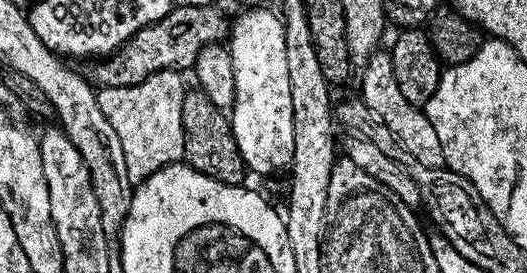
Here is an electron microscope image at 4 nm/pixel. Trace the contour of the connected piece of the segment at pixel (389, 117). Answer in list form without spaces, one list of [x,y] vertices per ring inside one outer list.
[[[380,50],[374,52],[369,58],[366,68],[362,69],[363,92],[361,98],[389,130],[393,130],[393,138],[421,162],[421,166],[426,168],[442,168],[445,165],[445,150],[441,150],[441,141],[437,139],[437,130],[433,130],[433,122],[429,122],[426,111],[423,108],[413,106],[404,96],[397,86],[397,78],[393,75],[393,62],[390,51]]]

